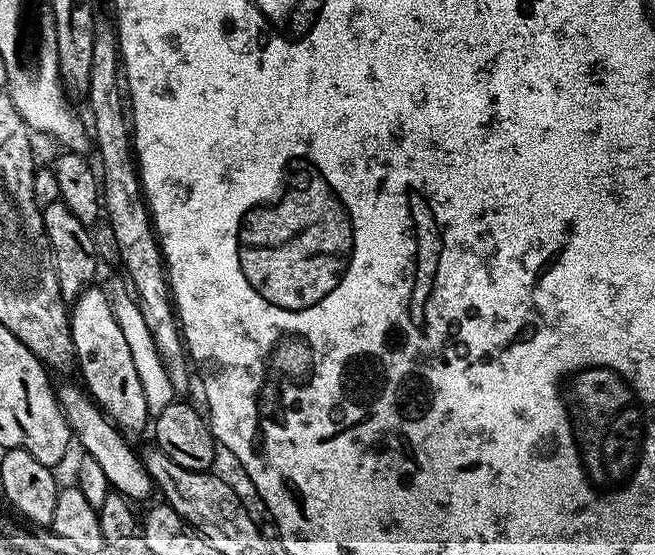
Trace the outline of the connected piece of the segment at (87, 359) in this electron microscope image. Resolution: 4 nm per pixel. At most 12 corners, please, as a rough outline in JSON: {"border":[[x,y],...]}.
{"border":[[103,287],[70,308],[88,395],[121,432],[150,424],[134,358]]}

